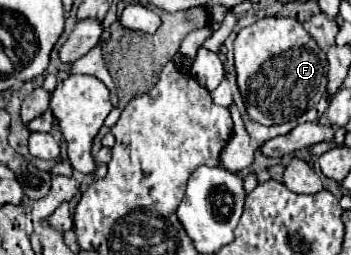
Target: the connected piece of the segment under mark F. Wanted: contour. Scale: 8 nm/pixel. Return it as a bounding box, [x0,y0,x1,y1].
[234,18,326,126]

